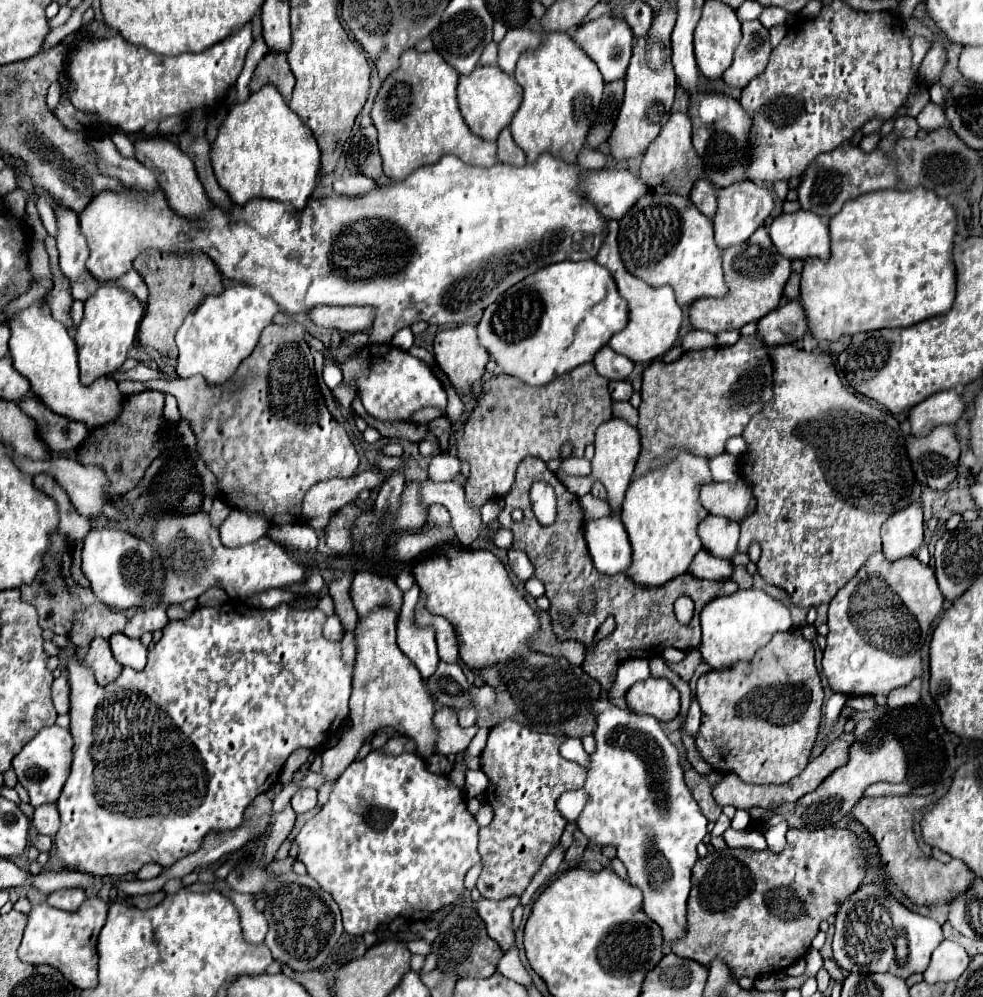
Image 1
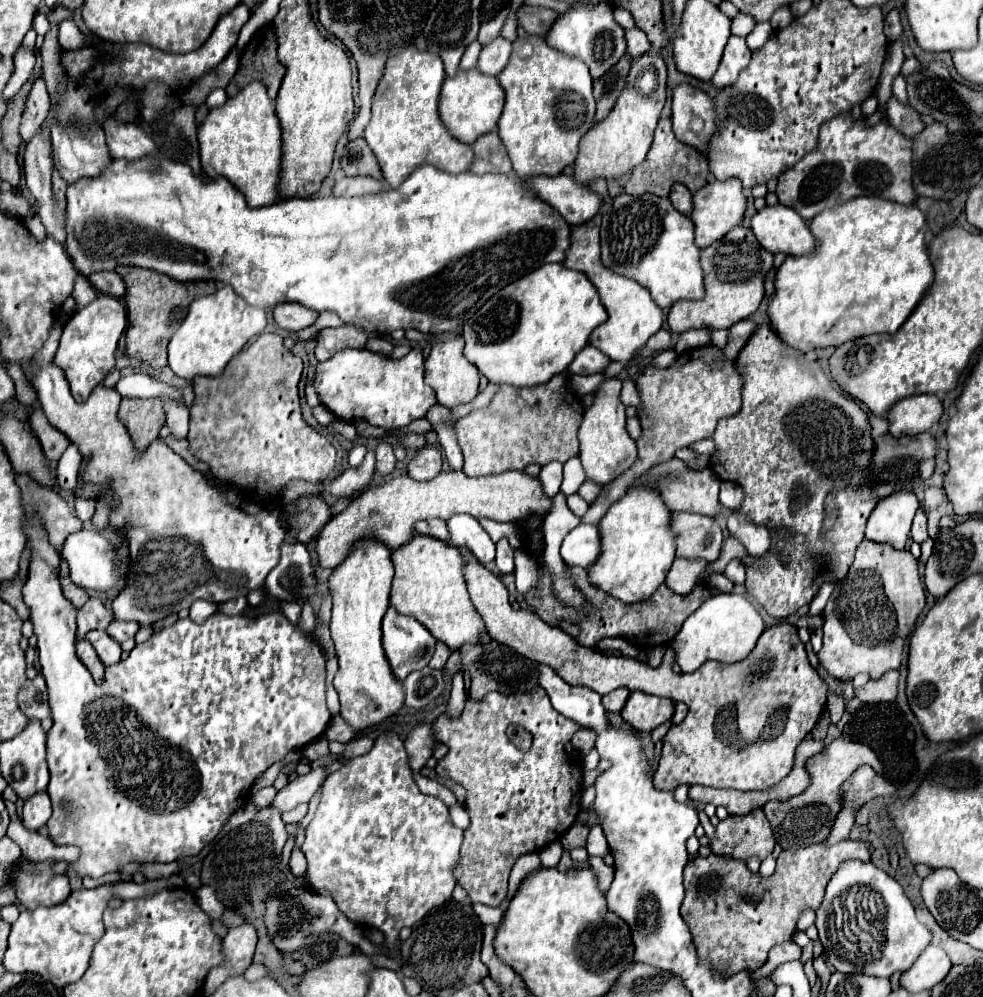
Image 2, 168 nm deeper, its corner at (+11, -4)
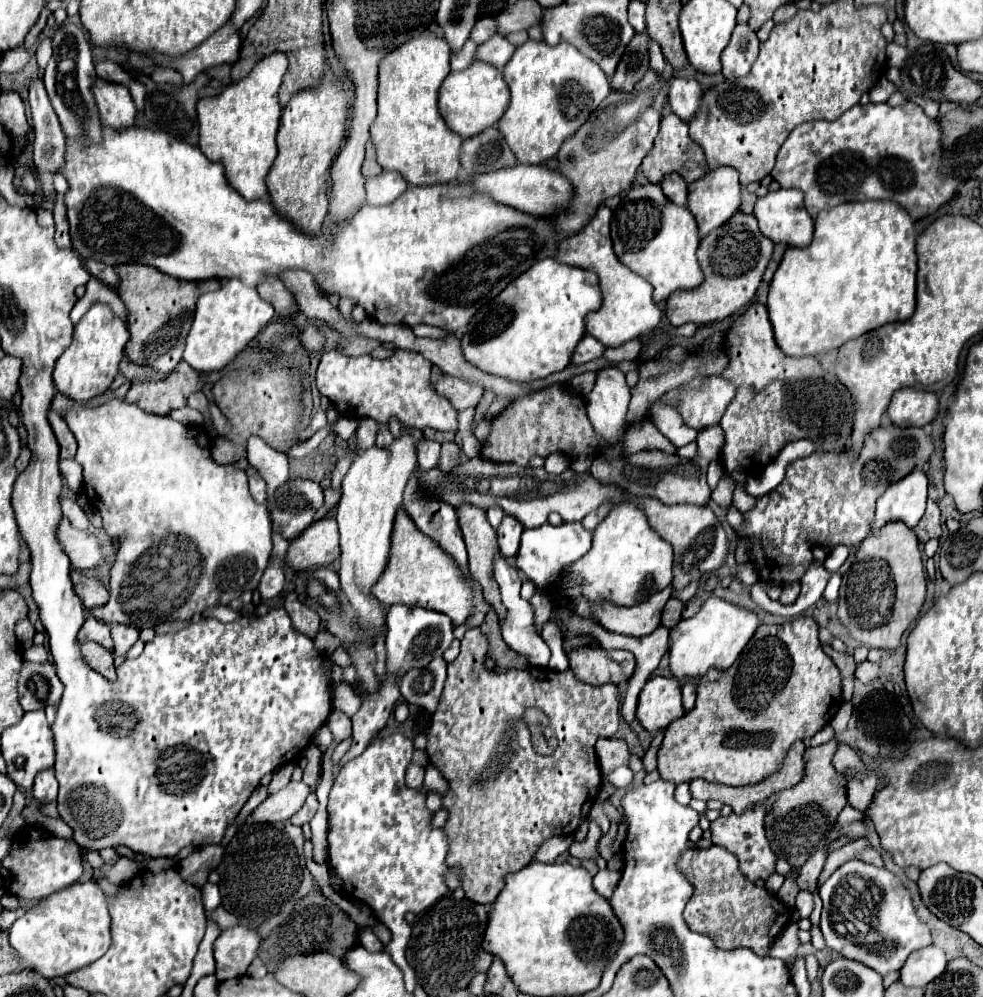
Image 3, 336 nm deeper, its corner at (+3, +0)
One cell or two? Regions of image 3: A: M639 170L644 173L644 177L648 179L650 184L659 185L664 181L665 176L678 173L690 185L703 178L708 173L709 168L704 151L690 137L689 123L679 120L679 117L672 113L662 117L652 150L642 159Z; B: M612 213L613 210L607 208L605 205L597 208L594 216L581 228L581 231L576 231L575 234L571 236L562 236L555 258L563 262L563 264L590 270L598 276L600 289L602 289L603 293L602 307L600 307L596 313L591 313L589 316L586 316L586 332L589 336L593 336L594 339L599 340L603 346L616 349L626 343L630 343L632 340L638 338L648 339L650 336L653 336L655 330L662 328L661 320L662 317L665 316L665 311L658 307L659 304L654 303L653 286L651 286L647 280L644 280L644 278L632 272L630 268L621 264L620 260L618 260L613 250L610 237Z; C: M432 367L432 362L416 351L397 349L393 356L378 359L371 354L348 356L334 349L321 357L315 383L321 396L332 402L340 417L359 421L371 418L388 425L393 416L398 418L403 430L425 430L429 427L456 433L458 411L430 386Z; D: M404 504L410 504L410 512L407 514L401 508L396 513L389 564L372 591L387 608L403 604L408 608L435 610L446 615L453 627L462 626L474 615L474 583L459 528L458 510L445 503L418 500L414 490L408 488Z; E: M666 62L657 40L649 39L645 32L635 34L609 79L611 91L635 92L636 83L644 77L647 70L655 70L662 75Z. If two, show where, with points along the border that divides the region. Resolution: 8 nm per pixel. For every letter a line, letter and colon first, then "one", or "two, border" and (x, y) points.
A: one
B: one
C: one
D: two, border (408, 514), (421, 531), (429, 535), (452, 556), (461, 571), (470, 579)
E: two, border (649, 39), (646, 42), (646, 46), (650, 68)

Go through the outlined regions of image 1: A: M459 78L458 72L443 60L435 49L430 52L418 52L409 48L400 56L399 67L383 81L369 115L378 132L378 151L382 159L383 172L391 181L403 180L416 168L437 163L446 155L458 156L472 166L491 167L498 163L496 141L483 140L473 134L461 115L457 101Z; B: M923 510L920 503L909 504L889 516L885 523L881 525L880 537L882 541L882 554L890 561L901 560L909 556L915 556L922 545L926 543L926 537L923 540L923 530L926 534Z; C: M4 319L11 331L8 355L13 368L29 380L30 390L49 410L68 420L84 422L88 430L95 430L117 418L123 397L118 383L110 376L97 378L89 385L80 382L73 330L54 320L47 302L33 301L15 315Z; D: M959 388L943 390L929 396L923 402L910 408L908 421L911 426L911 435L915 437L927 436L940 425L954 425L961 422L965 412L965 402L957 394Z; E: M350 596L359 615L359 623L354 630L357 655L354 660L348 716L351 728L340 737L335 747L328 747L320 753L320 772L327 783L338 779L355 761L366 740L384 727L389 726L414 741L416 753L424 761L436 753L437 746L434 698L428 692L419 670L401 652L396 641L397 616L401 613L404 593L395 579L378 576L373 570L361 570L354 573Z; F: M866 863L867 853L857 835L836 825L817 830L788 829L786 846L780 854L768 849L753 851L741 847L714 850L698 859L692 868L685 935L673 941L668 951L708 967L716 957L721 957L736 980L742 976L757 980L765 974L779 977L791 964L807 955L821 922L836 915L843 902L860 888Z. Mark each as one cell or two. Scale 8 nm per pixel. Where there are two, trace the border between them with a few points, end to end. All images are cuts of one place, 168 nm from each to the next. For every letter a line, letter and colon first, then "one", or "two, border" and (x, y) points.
A: one
B: one
C: one
D: one
E: two, border (396, 616), (389, 607), (384, 606), (375, 608), (359, 619)
F: one

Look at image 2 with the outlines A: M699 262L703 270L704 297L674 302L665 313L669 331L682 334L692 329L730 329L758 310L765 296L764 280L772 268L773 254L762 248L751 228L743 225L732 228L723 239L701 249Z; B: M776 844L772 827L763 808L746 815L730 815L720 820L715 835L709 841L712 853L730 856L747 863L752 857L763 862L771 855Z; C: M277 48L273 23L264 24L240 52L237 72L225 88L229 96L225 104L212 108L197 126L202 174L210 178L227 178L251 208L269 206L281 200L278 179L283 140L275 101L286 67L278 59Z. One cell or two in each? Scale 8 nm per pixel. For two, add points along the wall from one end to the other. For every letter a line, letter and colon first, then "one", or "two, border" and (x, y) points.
A: one
B: one
C: two, border (229, 97), (233, 96), (247, 82), (258, 80), (263, 83), (267, 95), (274, 101)

